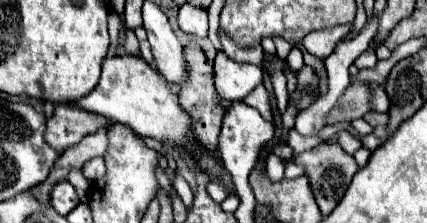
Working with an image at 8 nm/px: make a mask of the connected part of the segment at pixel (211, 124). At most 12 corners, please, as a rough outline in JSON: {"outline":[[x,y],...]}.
{"outline":[[193,42],[185,48],[189,80],[179,102],[195,138],[217,154],[225,110],[213,66]]}

